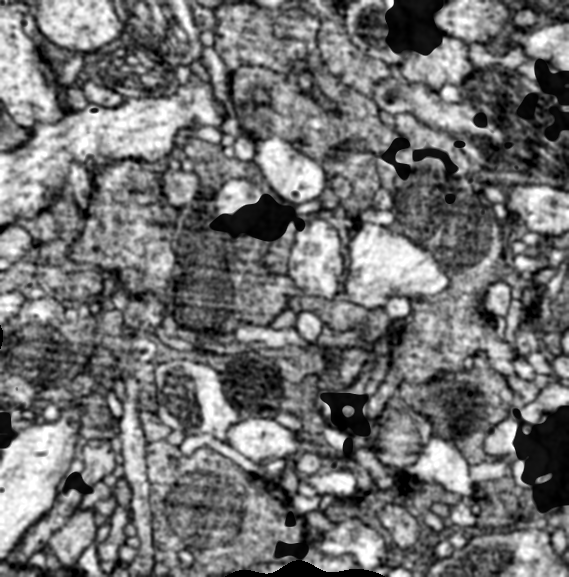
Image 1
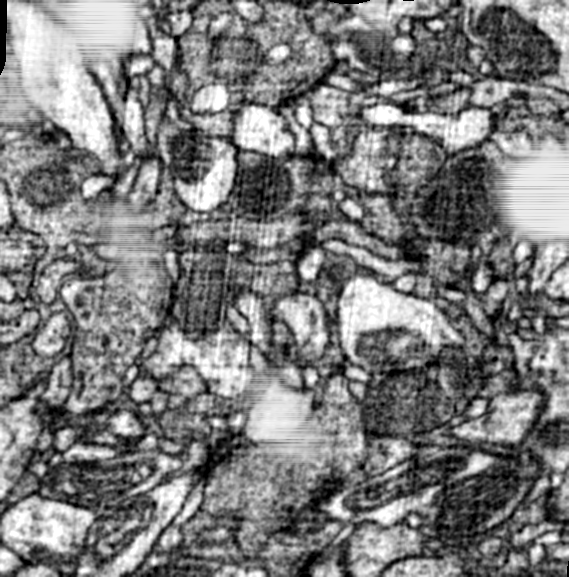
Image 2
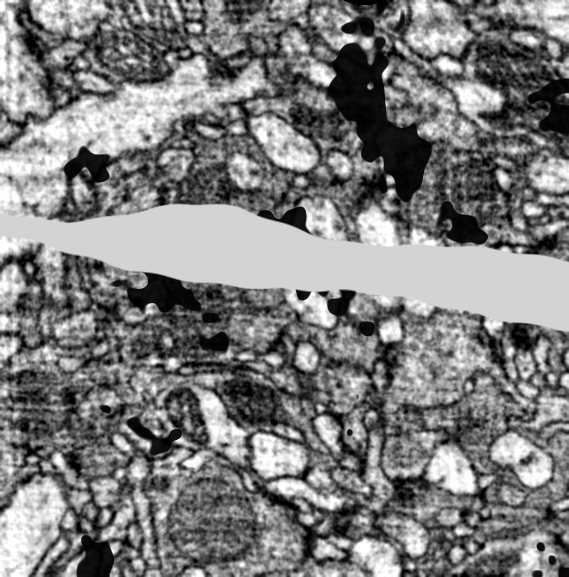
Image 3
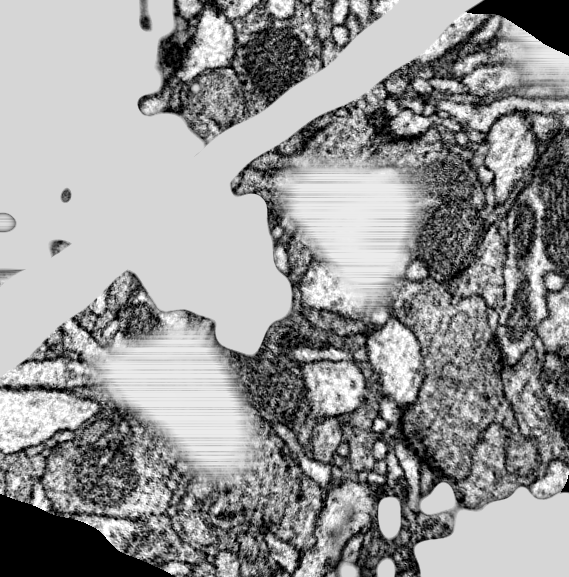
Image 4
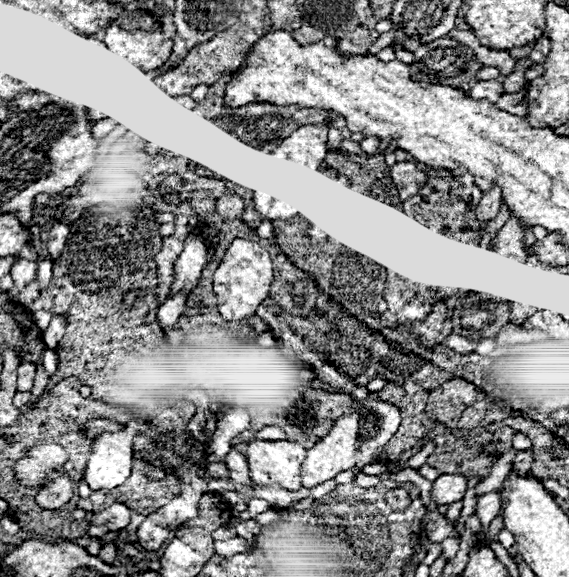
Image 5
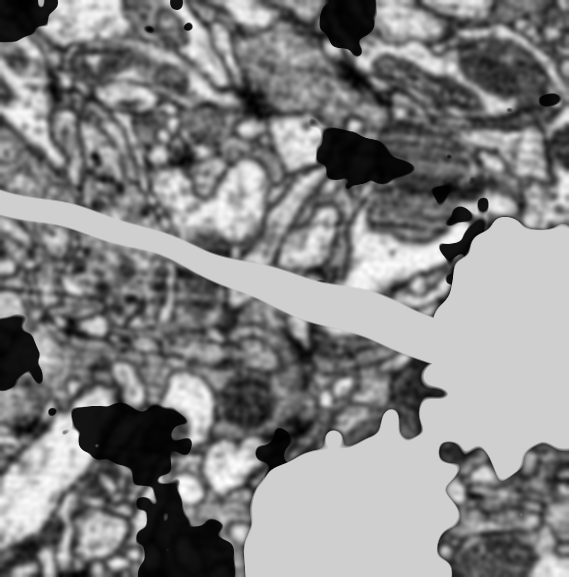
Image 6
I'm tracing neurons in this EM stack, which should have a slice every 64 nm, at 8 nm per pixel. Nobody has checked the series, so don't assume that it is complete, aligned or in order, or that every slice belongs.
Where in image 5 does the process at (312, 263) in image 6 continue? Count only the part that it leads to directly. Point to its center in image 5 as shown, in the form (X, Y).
(244, 276)

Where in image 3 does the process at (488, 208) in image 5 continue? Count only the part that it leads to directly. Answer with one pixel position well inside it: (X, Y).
(82, 193)

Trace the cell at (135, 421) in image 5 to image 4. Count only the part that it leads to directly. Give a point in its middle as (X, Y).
(212, 45)

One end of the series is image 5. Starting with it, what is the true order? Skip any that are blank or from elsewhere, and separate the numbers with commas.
5, 3, 1, 4, 2, 6

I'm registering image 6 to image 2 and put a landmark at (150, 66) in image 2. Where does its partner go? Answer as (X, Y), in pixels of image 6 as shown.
(125, 511)

